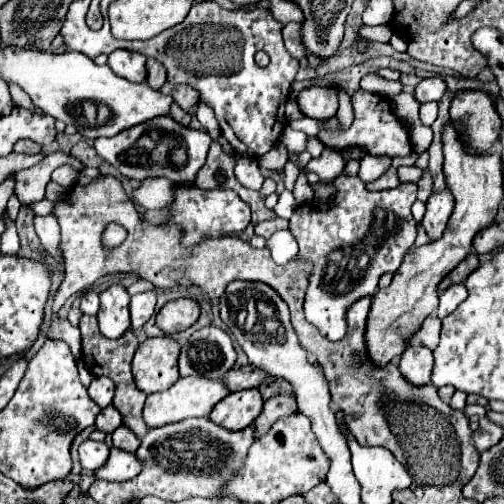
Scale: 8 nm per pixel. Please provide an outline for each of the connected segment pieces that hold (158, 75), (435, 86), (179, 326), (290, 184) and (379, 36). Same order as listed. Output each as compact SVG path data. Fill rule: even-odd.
M148 58L146 62L146 70L148 70L148 76L146 76L146 84L154 90L158 90L164 82L166 82L166 70L162 68L160 62L156 62L154 58Z
M440 76L434 78L424 78L418 86L416 86L416 100L418 102L430 102L430 100L440 100L444 96L444 92L448 90L446 82Z
M178 298L160 308L156 314L156 326L164 334L174 334L190 328L200 316L200 304L192 298Z
M289 160L284 167L284 185L287 190L293 191L298 175L299 169Z
M389 24L378 26L362 25L358 34L374 41L389 43L393 32L394 31Z

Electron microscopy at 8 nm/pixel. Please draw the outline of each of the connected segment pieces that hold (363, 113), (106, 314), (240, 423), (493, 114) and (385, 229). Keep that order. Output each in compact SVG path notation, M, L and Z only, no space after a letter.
M356 90L352 96L352 110L354 110L354 122L350 124L350 128L342 128L336 116L320 122L322 130L318 132L318 140L324 146L334 148L338 152L344 152L346 148L352 148L352 146L360 146L364 148L366 154L372 154L372 156L390 156L390 158L410 156L412 152L410 130L406 122L402 122L394 114L394 106L390 98L374 92L366 92L366 90Z
M114 284L100 294L100 332L106 338L120 338L130 328L130 294L122 284Z
M248 388L240 392L230 392L220 404L214 406L210 412L210 420L228 428L228 430L242 430L250 426L262 412L262 396L258 388Z
M484 90L456 92L450 104L450 118L468 132L466 144L472 152L486 152L502 132L502 120L494 98Z
M338 176L332 184L336 188L336 196L330 202L312 200L304 206L298 206L290 218L290 230L296 236L300 248L298 258L314 266L314 272L306 288L306 302L304 302L306 320L316 324L318 330L324 334L324 338L340 340L348 330L346 312L354 304L354 300L374 296L378 288L378 278L386 272L396 272L402 264L404 254L412 246L416 238L416 222L412 218L410 208L416 200L418 186L414 182L402 182L392 190L368 192L358 176Z

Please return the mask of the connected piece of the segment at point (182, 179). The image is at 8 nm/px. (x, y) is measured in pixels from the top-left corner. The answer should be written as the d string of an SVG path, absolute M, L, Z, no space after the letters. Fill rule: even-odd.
M156 116L144 124L136 124L118 132L112 138L96 138L94 150L108 164L118 168L126 178L156 178L164 176L174 184L194 184L194 176L206 160L210 136L204 130L194 130L178 124L170 116Z

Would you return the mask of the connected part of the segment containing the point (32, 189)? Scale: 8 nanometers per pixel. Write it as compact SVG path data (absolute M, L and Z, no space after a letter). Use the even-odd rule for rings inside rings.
M56 150L56 152L48 154L40 164L36 164L36 166L32 166L28 170L20 170L20 172L14 174L14 178L16 178L14 194L18 196L18 200L22 204L32 204L32 202L42 200L44 198L44 188L50 182L50 174L60 164L72 164L78 172L82 172L86 168L80 158Z

